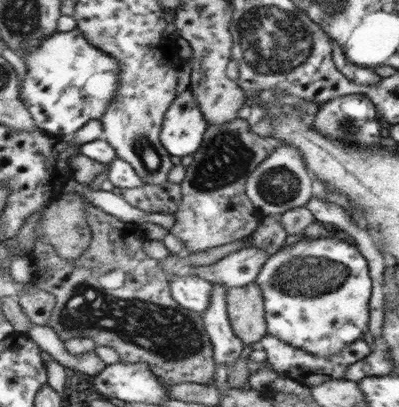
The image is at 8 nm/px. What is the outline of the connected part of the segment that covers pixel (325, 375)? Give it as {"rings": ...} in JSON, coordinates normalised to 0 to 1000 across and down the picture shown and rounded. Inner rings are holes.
{"rings":[[[672,821],[664,823],[647,845],[654,845],[654,855],[664,860],[669,870],[667,889],[679,897],[687,914],[694,914],[709,929],[739,934],[772,953],[794,951],[794,946],[805,946],[805,941],[820,941],[820,936],[840,931],[865,934],[865,912],[870,912],[885,892],[895,892],[900,882],[920,877],[935,860],[935,848],[922,833],[870,848],[855,867],[825,872],[825,877],[774,872],[774,867],[707,843],[697,830]]]}

